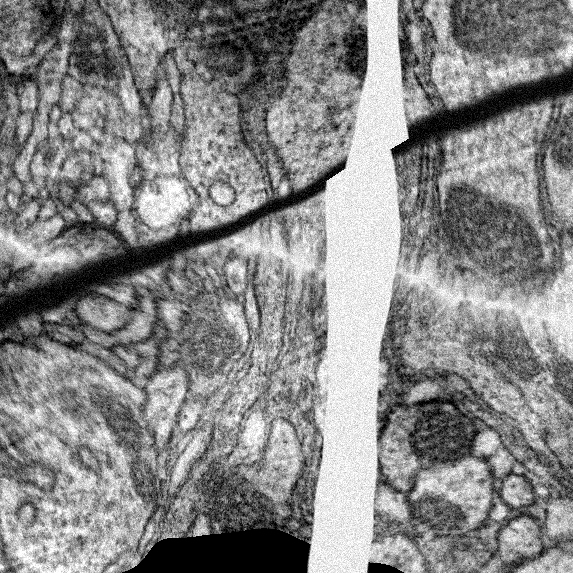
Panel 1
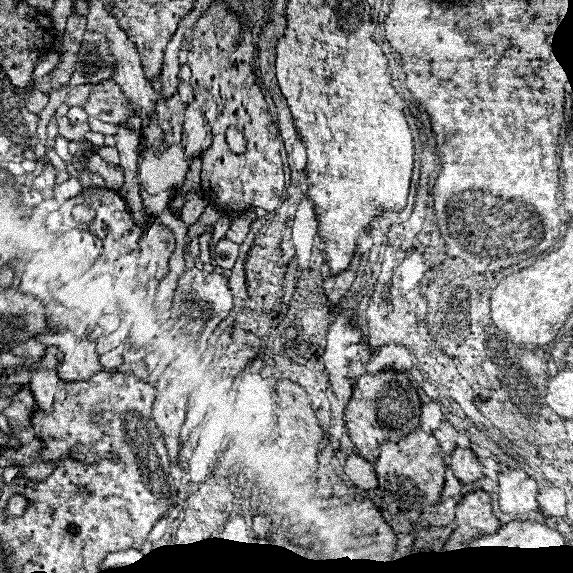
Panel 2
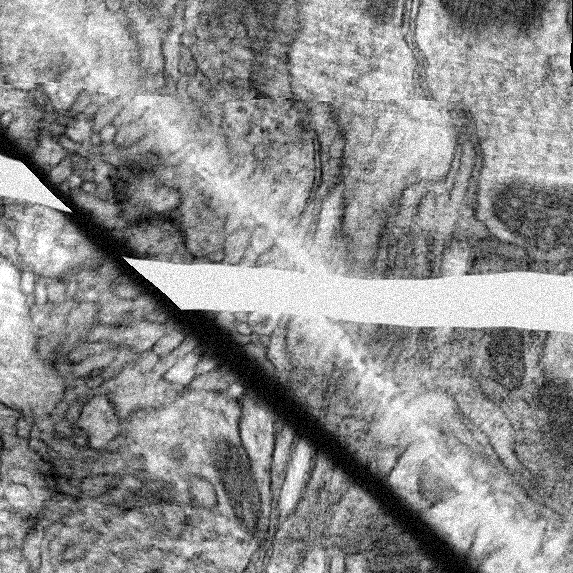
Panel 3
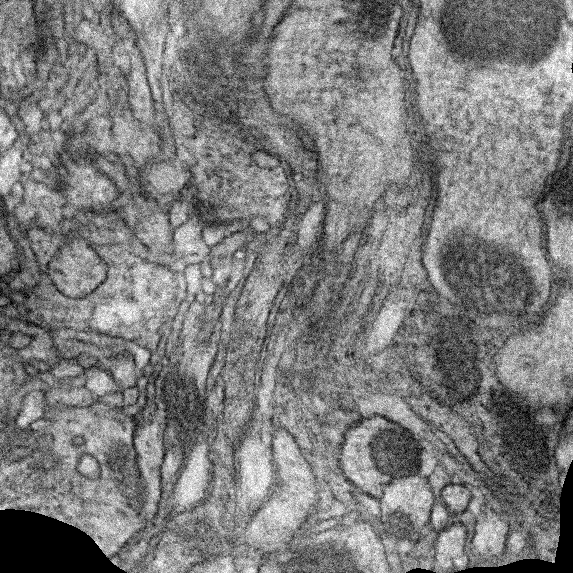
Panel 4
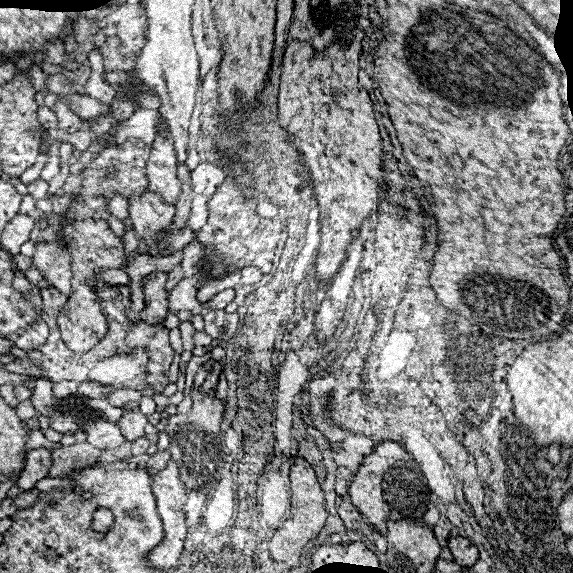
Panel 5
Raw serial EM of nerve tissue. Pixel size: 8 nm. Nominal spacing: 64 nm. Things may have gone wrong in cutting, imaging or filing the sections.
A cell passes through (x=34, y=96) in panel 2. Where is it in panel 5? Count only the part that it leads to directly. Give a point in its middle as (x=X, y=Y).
(x=39, y=189)

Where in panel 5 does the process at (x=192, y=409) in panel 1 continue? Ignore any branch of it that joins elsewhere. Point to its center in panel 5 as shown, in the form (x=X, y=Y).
(x=196, y=501)

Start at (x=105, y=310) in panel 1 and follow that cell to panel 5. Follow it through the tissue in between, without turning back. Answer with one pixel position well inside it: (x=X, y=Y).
(x=132, y=423)

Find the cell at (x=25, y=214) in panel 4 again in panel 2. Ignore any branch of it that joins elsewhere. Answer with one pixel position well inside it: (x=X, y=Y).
(x=47, y=180)

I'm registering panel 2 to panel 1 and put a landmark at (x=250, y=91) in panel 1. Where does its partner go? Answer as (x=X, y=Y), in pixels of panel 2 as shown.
(x=263, y=32)

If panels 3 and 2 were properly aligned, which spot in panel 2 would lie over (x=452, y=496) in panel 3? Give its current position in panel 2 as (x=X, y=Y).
(x=410, y=437)

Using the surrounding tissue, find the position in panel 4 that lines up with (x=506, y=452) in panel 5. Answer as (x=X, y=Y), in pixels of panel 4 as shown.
(x=498, y=416)

